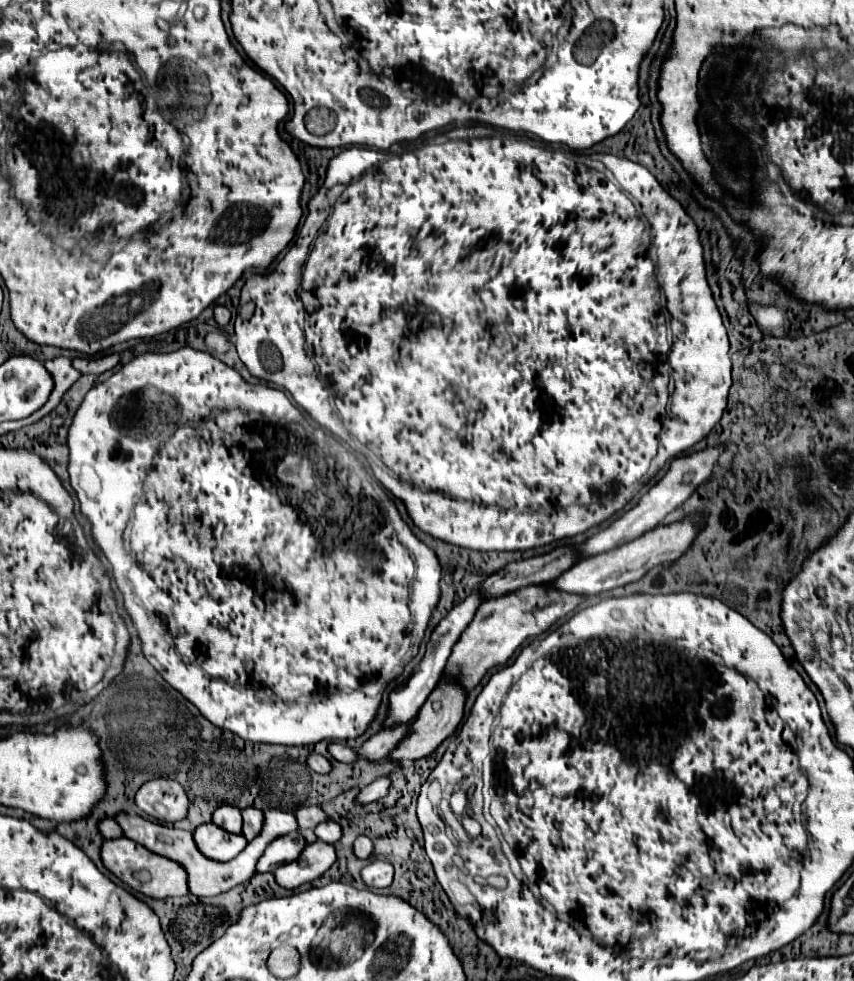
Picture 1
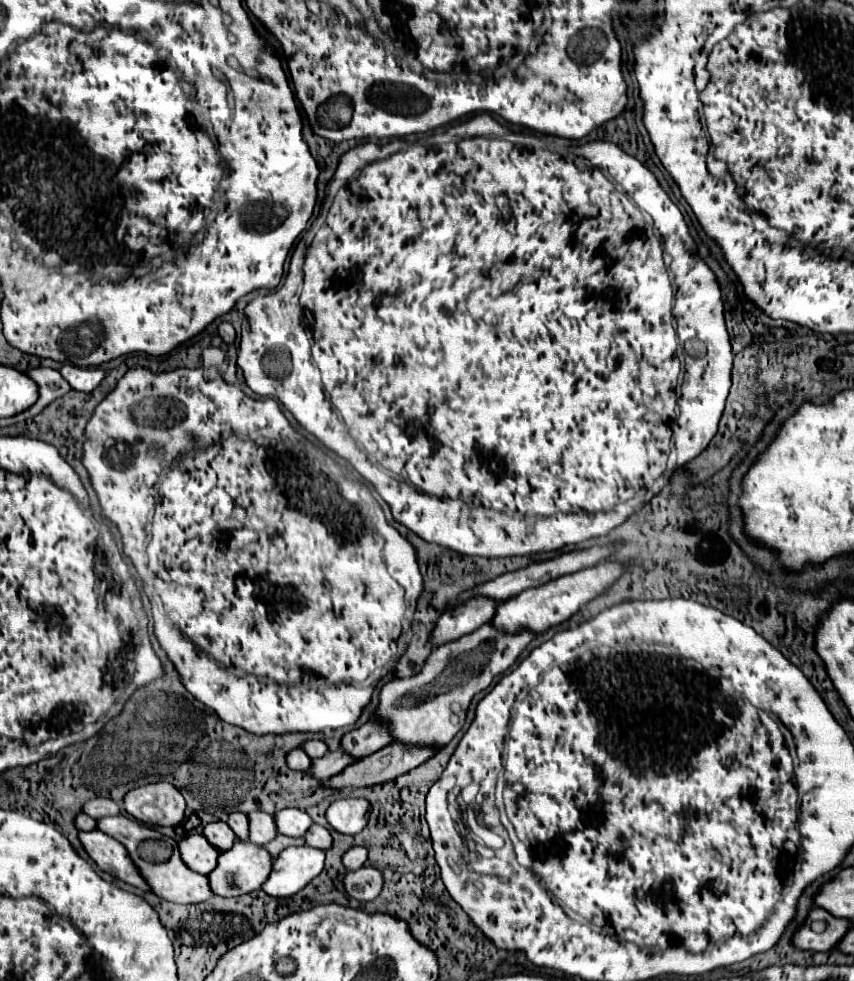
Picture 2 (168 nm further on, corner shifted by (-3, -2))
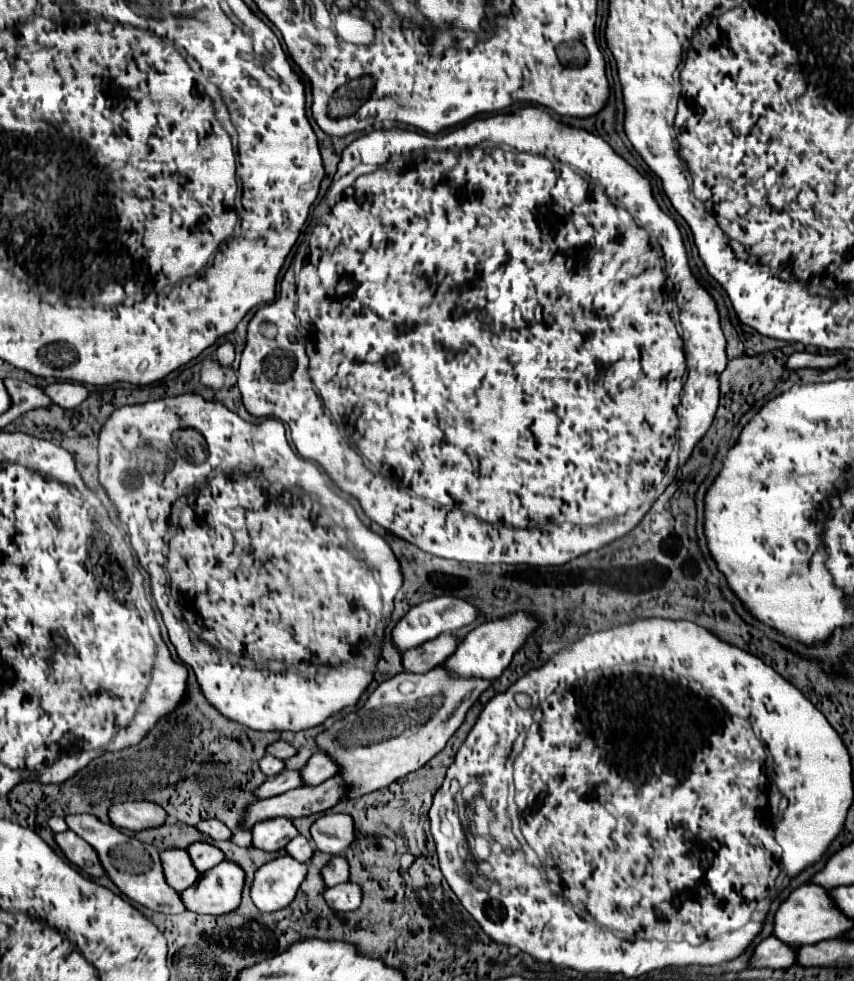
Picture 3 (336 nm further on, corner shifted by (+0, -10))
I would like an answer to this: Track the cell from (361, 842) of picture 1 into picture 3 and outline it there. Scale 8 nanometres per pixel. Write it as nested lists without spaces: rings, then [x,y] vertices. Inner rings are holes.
[[[331,857],[329,865],[323,869],[323,879],[327,887],[349,881],[349,863],[345,857]]]

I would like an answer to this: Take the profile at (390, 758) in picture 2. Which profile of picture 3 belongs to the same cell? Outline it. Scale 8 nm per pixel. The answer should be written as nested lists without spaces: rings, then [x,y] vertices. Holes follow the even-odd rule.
[[[339,775],[323,781],[319,787],[299,787],[283,795],[255,801],[245,811],[243,827],[251,827],[257,821],[271,817],[305,817],[321,813],[339,803]]]

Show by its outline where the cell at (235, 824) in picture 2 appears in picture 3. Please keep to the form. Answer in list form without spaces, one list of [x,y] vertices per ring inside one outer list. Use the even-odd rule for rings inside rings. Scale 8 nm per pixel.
[[[201,821],[199,825],[197,825],[197,829],[201,829],[205,835],[209,835],[209,837],[213,837],[213,839],[217,839],[217,841],[221,841],[221,839],[231,839],[231,829],[225,825],[225,823],[221,823],[221,821]]]

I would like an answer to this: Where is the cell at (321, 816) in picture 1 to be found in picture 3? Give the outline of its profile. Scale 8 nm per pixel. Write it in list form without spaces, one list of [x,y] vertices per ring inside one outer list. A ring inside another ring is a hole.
[[[275,817],[265,819],[253,825],[253,847],[263,851],[281,851],[287,847],[287,843],[297,837],[299,831],[287,817]]]

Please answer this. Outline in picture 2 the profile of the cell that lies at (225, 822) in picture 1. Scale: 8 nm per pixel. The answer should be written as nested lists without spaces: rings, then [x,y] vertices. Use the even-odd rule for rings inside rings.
[[[216,821],[216,823],[208,823],[202,831],[202,835],[208,839],[208,843],[212,847],[216,847],[218,851],[226,851],[234,845],[234,833],[230,831],[230,827],[226,827],[224,821]]]

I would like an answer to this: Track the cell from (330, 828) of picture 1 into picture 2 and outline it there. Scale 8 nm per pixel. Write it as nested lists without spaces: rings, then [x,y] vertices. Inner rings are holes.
[[[312,825],[312,827],[306,831],[304,839],[306,839],[306,845],[310,845],[310,847],[314,847],[314,849],[322,849],[322,851],[330,849],[330,843],[332,843],[330,831],[324,829],[324,827],[320,827],[320,825]]]

